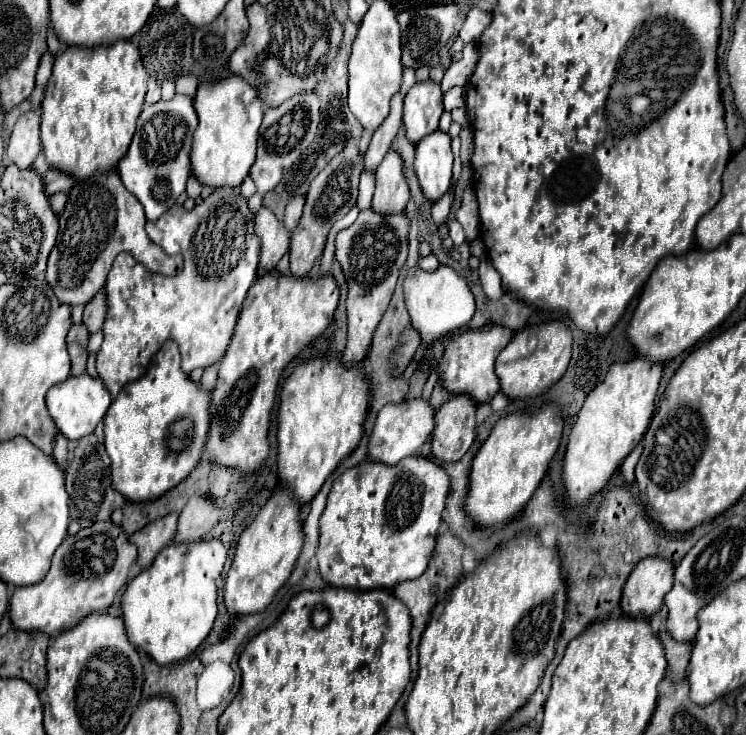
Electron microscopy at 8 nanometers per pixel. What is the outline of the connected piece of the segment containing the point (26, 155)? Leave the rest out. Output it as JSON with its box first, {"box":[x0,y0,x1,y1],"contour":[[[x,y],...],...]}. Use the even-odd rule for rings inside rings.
{"box":[7,111,41,169],"contour":[[[27,111],[17,119],[11,131],[11,139],[7,145],[7,157],[19,169],[29,169],[37,153],[41,151],[39,123],[41,123],[41,115],[37,111]]]}

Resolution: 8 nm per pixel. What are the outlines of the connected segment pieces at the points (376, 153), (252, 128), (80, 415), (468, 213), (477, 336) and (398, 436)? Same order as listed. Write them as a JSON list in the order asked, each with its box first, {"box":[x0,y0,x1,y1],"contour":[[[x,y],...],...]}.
[{"box":[365,93,403,171],"contour":[[[397,93],[391,99],[391,113],[389,113],[389,117],[375,131],[375,135],[373,135],[373,139],[371,139],[369,147],[367,147],[367,153],[365,153],[365,169],[367,171],[375,171],[379,167],[379,163],[383,161],[391,141],[395,139],[399,127],[403,125],[401,123],[401,113],[403,113],[403,95]]]},{"box":[191,75,265,187],"contour":[[[233,75],[223,81],[207,81],[197,87],[193,99],[199,127],[193,135],[193,155],[191,169],[193,175],[209,187],[239,187],[249,175],[251,165],[255,163],[257,149],[257,131],[263,121],[265,101],[259,97],[259,91],[245,83],[241,77]]]},{"box":[47,373,111,439],"contour":[[[87,373],[79,377],[69,377],[59,385],[53,385],[47,391],[47,409],[51,419],[55,421],[57,429],[67,437],[67,439],[81,439],[89,433],[93,433],[95,425],[103,419],[111,405],[111,395],[105,391],[105,385],[97,377],[89,377]]]},{"box":[455,187,479,241],"contour":[[[467,187],[463,195],[463,203],[455,215],[455,219],[461,223],[467,241],[473,241],[479,235],[479,213],[477,213],[477,199],[471,187]]]},{"box":[425,325,513,403],"contour":[[[487,325],[481,331],[461,333],[455,339],[435,345],[429,359],[425,359],[425,365],[437,367],[437,359],[439,359],[439,377],[443,379],[443,385],[447,387],[449,393],[453,395],[465,393],[471,395],[477,403],[489,403],[501,391],[499,379],[495,375],[495,359],[511,337],[513,331],[499,325]]]},{"box":[369,399,435,465],"contour":[[[405,399],[401,403],[385,405],[375,421],[373,435],[369,439],[369,459],[385,465],[395,465],[401,459],[415,455],[421,445],[431,437],[435,429],[435,409],[425,399]]]}]

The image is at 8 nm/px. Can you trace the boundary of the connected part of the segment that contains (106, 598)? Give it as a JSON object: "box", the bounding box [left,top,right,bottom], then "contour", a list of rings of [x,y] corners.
{"box":[9,521,137,637],"contour":[[[107,521],[107,523],[93,523],[81,529],[75,537],[67,537],[65,543],[61,543],[61,547],[55,551],[51,569],[43,581],[15,589],[9,601],[9,615],[13,627],[21,627],[23,631],[45,631],[49,637],[55,637],[67,627],[75,627],[77,621],[81,621],[89,613],[107,611],[115,595],[127,585],[135,563],[137,563],[137,547],[133,547],[127,533],[119,525]]]}

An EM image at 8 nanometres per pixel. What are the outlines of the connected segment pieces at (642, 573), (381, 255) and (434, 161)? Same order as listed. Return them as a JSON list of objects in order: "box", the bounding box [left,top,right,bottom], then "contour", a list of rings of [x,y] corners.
[{"box":[621,557,673,617],"contour":[[[645,557],[637,567],[631,571],[629,579],[625,581],[623,587],[623,599],[621,599],[621,609],[629,617],[651,617],[657,613],[663,605],[663,597],[673,585],[673,563],[665,557]]]},{"box":[335,207,411,363],"contour":[[[373,207],[359,211],[355,223],[335,237],[335,259],[341,263],[349,293],[347,293],[347,319],[349,319],[349,335],[347,347],[343,351],[343,359],[347,363],[363,361],[373,333],[383,317],[383,311],[389,305],[389,299],[395,291],[395,283],[407,259],[407,237],[411,229],[411,219],[405,211],[385,215],[375,211]]]},{"box":[415,131,451,201],"contour":[[[433,131],[415,147],[415,173],[423,195],[429,201],[443,197],[451,185],[451,137],[443,131]]]}]

